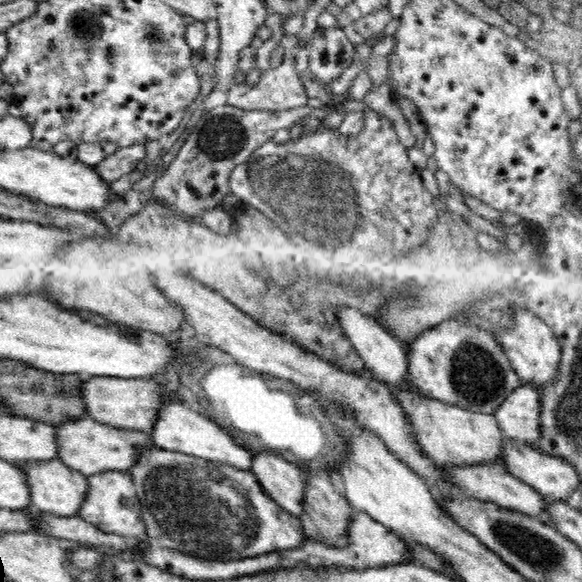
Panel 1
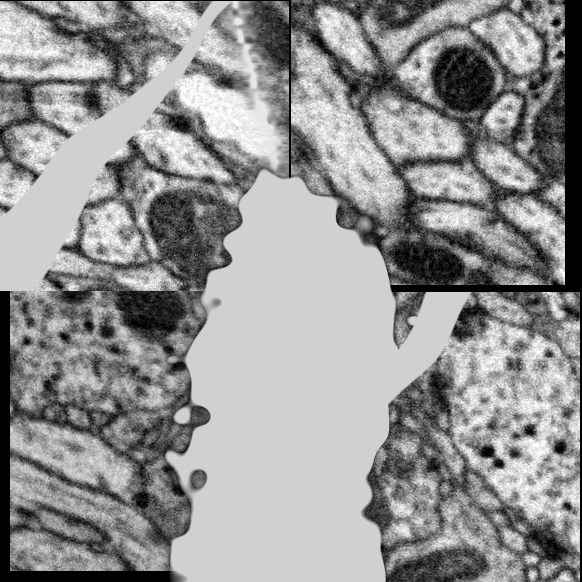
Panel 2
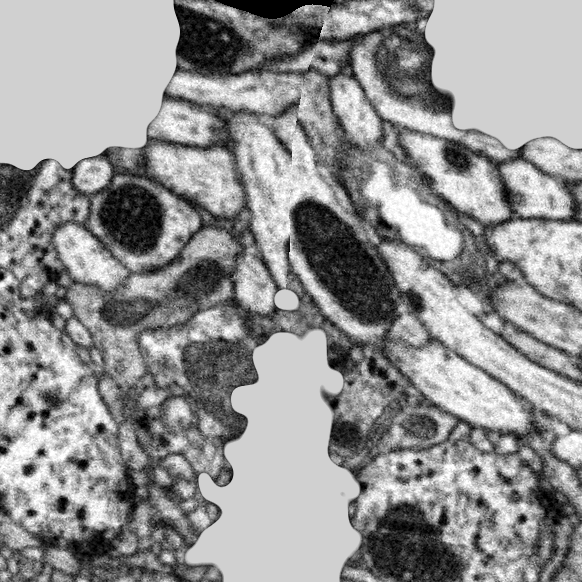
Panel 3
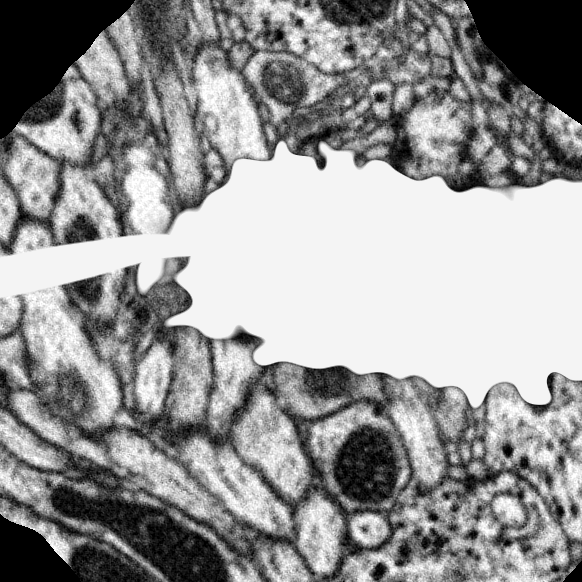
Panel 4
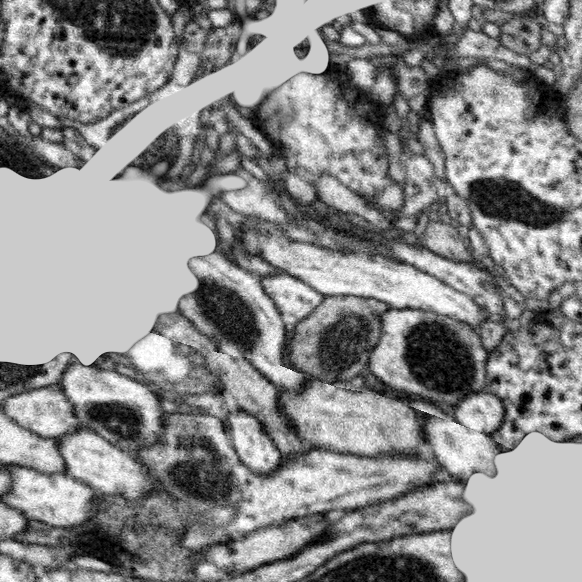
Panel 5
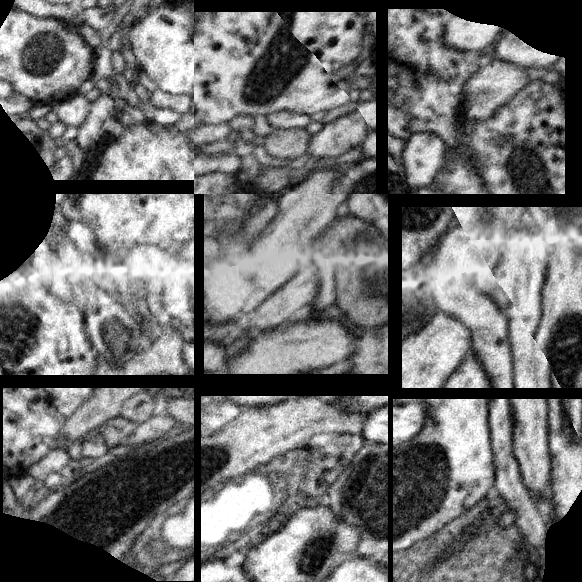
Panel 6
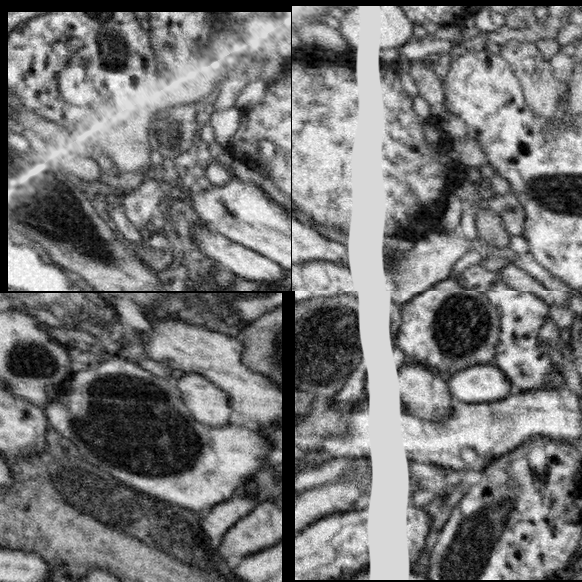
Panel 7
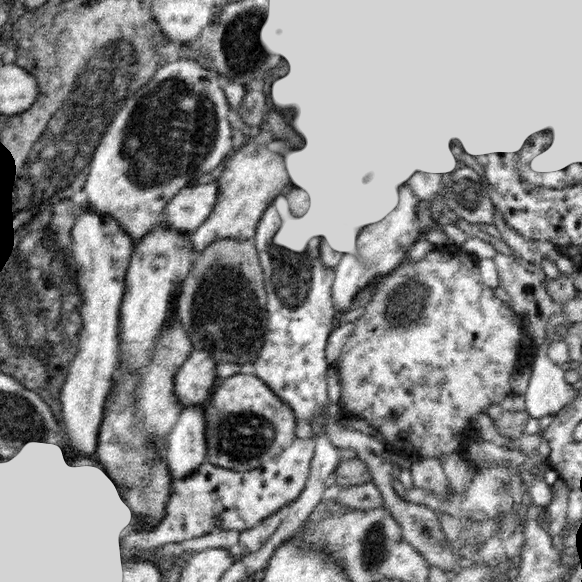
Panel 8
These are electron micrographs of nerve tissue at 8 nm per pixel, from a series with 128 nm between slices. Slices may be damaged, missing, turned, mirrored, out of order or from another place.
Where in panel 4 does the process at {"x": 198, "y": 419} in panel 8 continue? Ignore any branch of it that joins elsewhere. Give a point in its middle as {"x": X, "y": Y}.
{"x": 368, "y": 530}

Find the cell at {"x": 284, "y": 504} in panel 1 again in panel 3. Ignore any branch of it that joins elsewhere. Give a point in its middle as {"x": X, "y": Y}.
{"x": 364, "y": 125}

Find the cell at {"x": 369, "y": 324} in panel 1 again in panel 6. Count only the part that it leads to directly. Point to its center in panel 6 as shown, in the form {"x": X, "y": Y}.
{"x": 278, "y": 307}

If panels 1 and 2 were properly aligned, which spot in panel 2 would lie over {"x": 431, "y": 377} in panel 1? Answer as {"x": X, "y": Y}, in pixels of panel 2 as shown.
{"x": 425, "y": 87}

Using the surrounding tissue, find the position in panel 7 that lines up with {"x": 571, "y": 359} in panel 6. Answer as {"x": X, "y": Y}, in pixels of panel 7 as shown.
{"x": 324, "y": 558}

